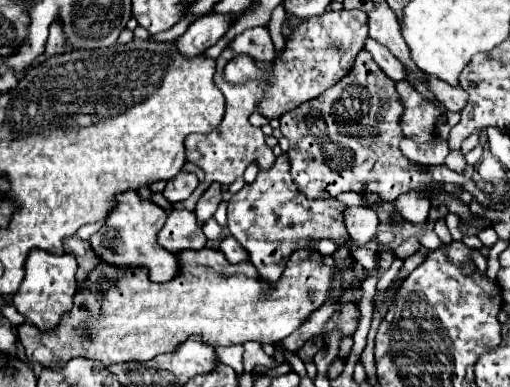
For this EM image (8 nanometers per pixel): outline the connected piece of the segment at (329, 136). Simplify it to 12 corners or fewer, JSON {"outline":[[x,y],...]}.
{"outline":[[361,51],[281,117],[309,199],[433,183],[399,151],[395,83]]}

